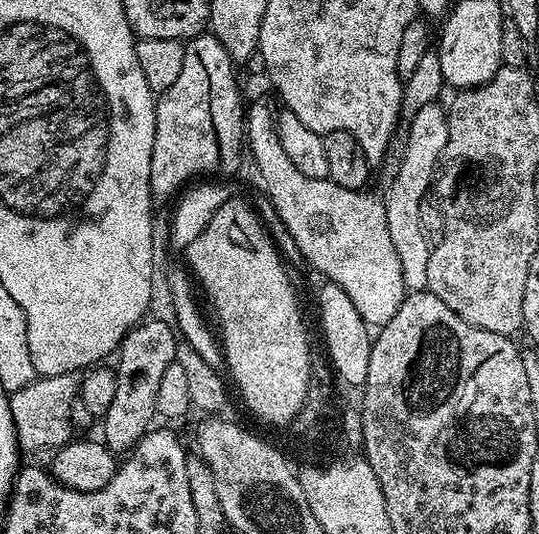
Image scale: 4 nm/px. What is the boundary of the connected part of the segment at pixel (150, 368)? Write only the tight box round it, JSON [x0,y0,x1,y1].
[103,320,178,455]

